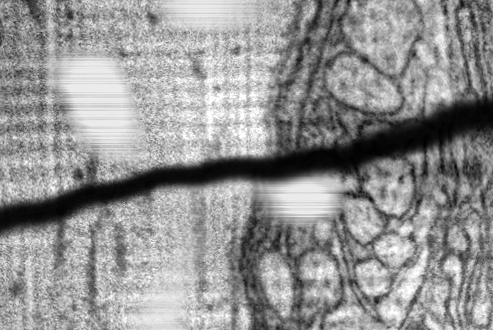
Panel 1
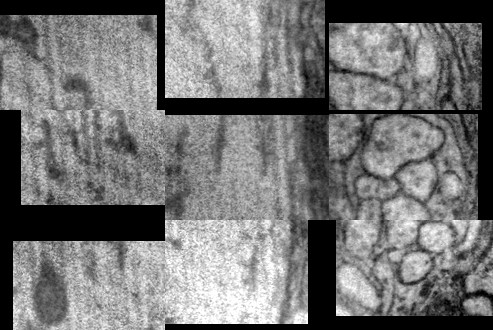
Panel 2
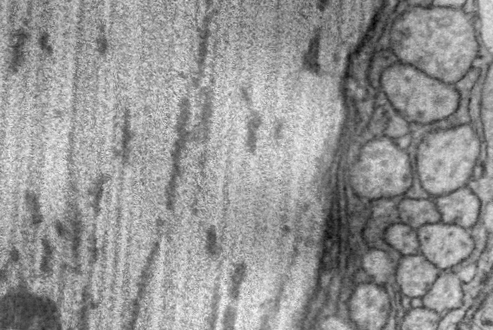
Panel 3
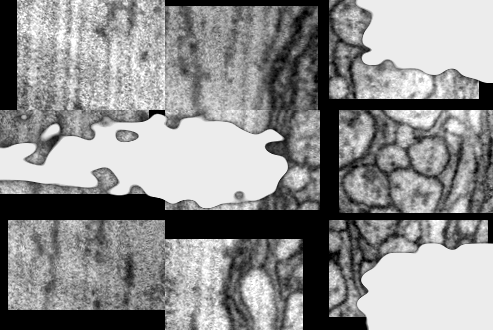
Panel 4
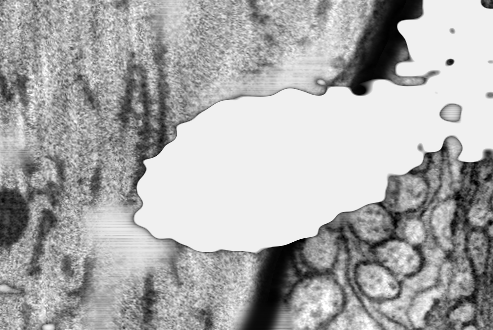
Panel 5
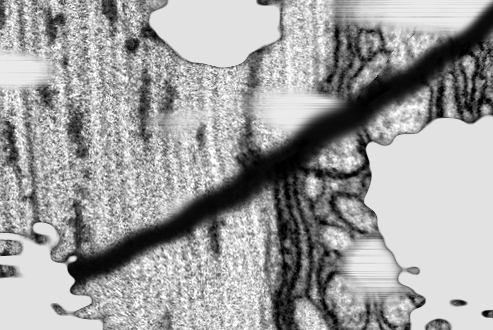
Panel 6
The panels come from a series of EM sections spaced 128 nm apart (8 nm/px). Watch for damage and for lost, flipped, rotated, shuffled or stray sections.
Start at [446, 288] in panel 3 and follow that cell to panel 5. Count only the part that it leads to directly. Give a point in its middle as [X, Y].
[402, 259]

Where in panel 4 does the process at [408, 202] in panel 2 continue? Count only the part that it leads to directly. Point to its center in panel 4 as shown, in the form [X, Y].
[416, 196]

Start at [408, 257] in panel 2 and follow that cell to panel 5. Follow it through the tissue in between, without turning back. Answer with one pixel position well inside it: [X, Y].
[376, 282]

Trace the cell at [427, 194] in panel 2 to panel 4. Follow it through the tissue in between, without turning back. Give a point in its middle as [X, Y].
[429, 156]

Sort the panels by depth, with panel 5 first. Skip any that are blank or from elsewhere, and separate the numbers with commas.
5, 4, 1, 6, 3, 2

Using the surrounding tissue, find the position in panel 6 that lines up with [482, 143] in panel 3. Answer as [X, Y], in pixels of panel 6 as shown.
[438, 108]

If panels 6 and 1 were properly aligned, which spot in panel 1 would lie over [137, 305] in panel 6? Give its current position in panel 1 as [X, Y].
[114, 263]

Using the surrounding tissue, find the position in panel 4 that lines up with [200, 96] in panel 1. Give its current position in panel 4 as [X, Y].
[209, 53]

